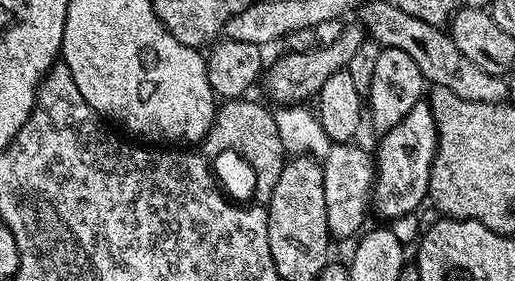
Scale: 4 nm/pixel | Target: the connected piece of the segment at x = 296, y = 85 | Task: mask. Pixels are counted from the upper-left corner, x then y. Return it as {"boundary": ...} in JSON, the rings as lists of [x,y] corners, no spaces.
{"boundary":[[[352,23],[353,25],[346,24],[340,35],[339,39],[335,40],[335,43],[330,45],[318,44],[316,49],[310,49],[303,53],[291,53],[288,51],[282,52],[282,57],[274,63],[273,66],[268,66],[267,72],[263,77],[263,86],[274,97],[275,100],[281,101],[282,106],[296,105],[298,103],[305,103],[309,100],[316,98],[317,93],[323,87],[323,83],[327,83],[327,79],[331,79],[331,75],[335,75],[335,71],[343,71],[348,69],[351,59],[355,55],[355,51],[359,51],[359,47],[363,47],[363,43],[367,40],[367,34],[365,29],[359,23]]]}

